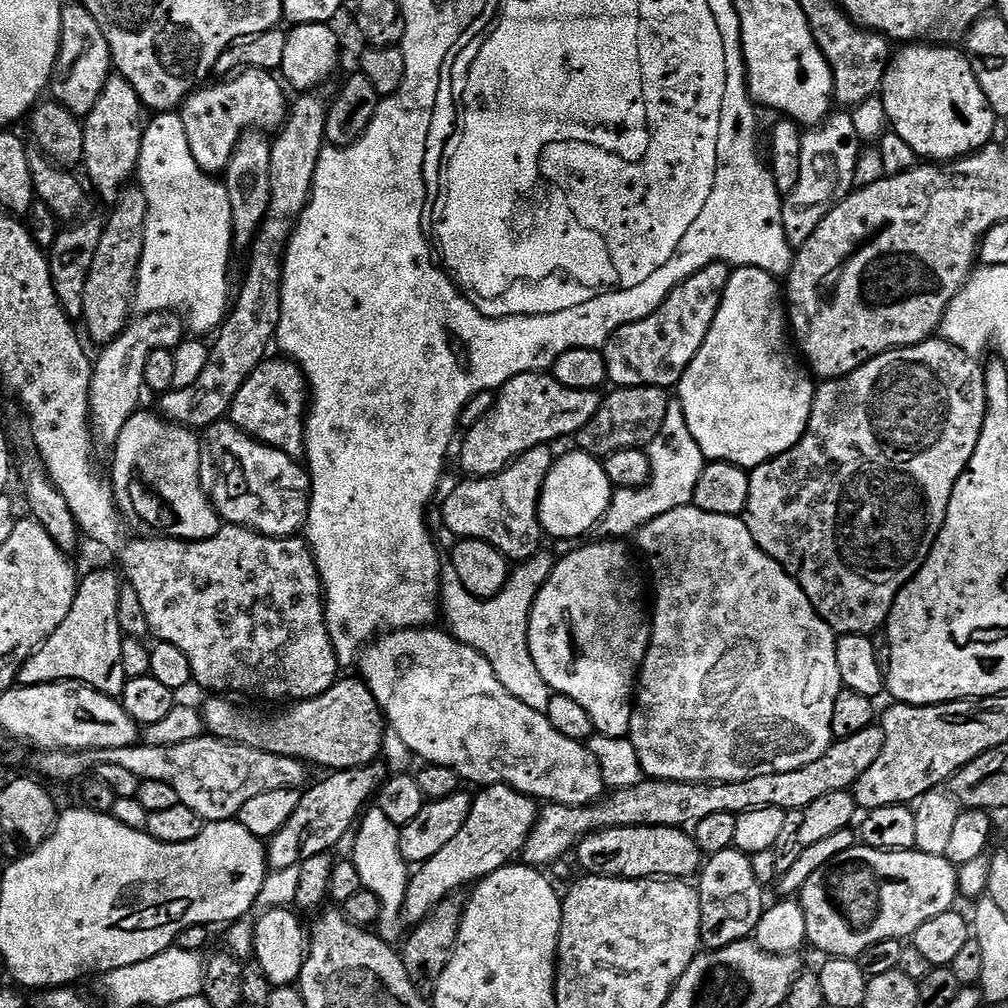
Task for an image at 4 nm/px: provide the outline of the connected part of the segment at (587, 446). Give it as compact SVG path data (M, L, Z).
M654 386L613 387L611 391L609 396L601 399L598 414L594 414L594 418L590 418L590 422L586 422L586 426L582 426L574 437L575 443L580 443L577 444L579 451L597 458L605 458L628 448L647 449L648 444L658 438L658 430L662 430L662 422L666 422L666 410L670 403L669 393Z

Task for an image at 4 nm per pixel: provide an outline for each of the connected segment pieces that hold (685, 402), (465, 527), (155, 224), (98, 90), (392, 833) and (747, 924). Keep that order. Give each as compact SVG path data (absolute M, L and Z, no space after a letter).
M747 266L737 267L726 286L726 294L722 294L722 302L718 314L714 318L714 326L710 326L710 334L706 334L706 342L702 342L702 350L698 350L694 362L690 362L686 374L680 379L678 385L678 391L680 391L678 402L686 414L686 426L690 426L690 434L694 434L694 442L698 442L705 461L721 460L727 464L736 464L739 468L751 470L757 468L759 464L765 464L767 460L782 455L783 452L789 452L803 438L810 418L812 403L816 397L817 385L812 384L813 377L810 375L809 369L802 363L801 357L797 355L794 348L794 353L792 353L791 347L793 348L790 343L790 321L786 315L786 300L782 295L781 281L766 270Z
M547 444L534 446L534 450L526 450L517 456L508 467L493 476L461 479L461 484L444 500L444 524L460 540L481 540L494 546L509 561L528 560L541 551L542 529L540 527L540 495L546 482L546 474L550 474L554 459L553 449Z
M179 111L161 112L147 121L140 151L138 184L146 194L148 217L144 253L136 271L135 307L144 314L184 308L187 327L196 331L193 333L215 333L230 311L228 263L234 253L230 202L223 183L215 175L203 172L198 162L194 162Z
M72 2L70 5L68 3L63 5L60 13L62 14L60 49L52 71L50 96L57 104L66 106L70 114L83 118L90 114L90 110L94 110L98 98L102 98L102 89L114 75L112 55L106 42L106 34L102 34L102 29L90 15L90 10L86 10L79 2Z
M378 807L367 809L359 819L354 832L354 852L350 858L358 869L360 885L363 891L374 894L380 903L380 923L378 935L389 942L401 939L402 917L400 911L406 898L408 879L411 876L410 866L402 858L399 827L390 822L386 814Z
M733 846L721 853L709 855L698 873L698 891L702 906L700 942L705 949L725 948L753 935L764 916L766 888L754 874L752 857Z

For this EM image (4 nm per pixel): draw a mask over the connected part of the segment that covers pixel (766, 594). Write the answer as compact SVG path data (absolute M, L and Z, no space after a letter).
M694 506L670 510L670 514L662 514L662 518L654 518L654 522L639 528L634 543L644 551L648 568L652 571L652 584L656 587L656 609L653 607L650 612L652 639L648 641L648 652L640 668L638 691L634 696L632 721L627 734L645 777L683 784L729 784L762 774L782 774L810 766L810 762L818 762L818 758L822 758L834 742L834 698L838 698L842 690L836 653L838 636L814 610L800 583L760 549L743 519L738 516L706 514L706 510L698 510Z

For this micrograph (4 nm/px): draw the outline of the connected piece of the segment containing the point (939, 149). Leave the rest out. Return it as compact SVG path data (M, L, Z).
M912 42L900 53L893 55L884 72L878 96L884 101L887 123L891 131L910 146L917 157L928 162L951 162L962 156L970 156L985 148L996 132L998 117L993 114L978 78L970 66L967 55L956 46L933 46L927 42Z

